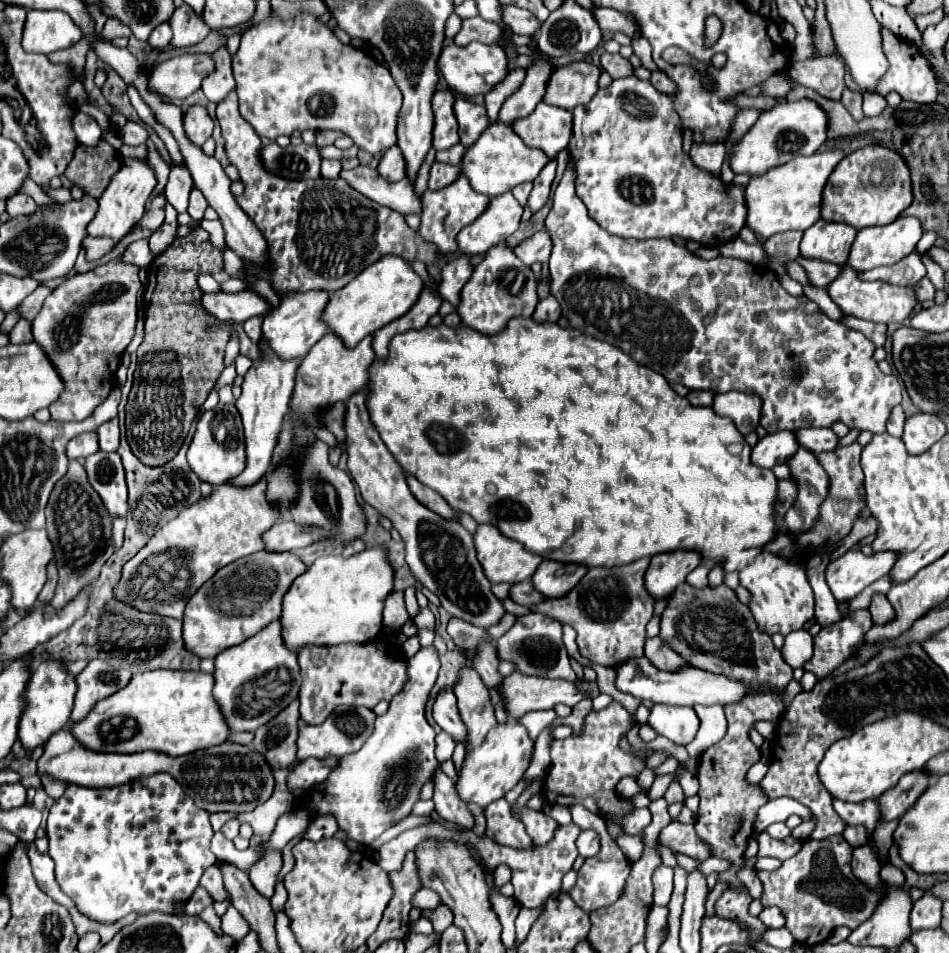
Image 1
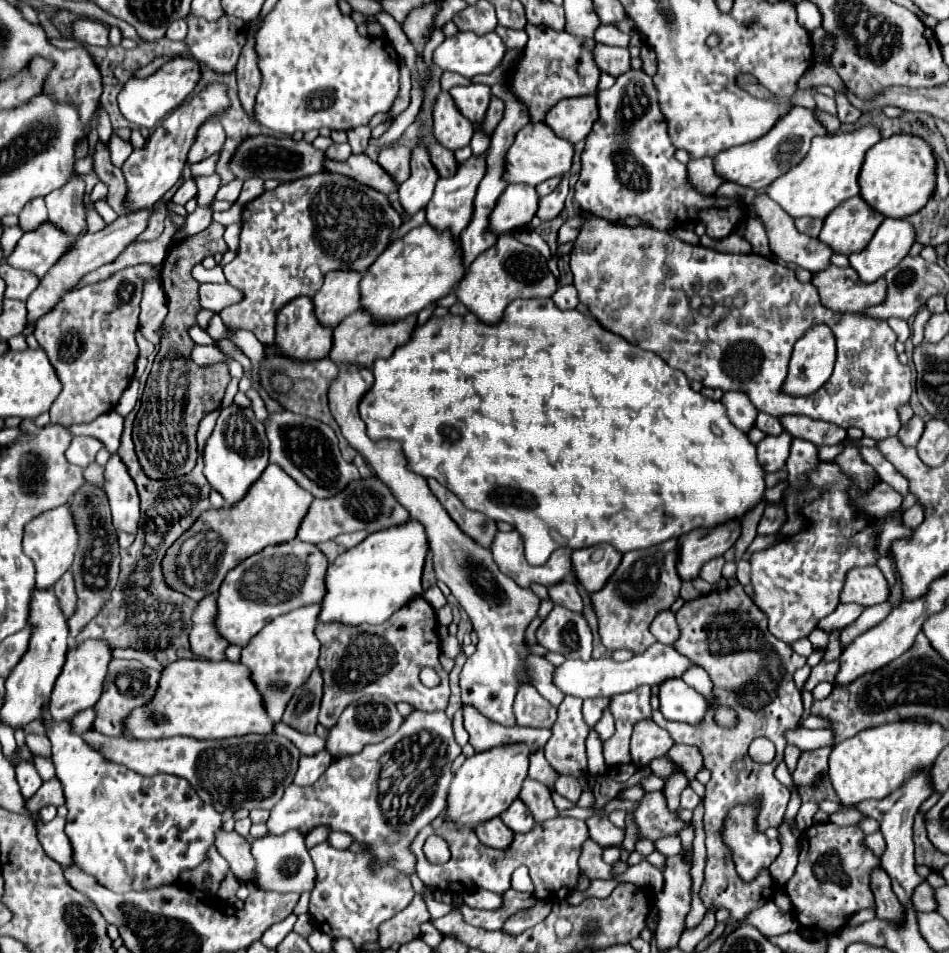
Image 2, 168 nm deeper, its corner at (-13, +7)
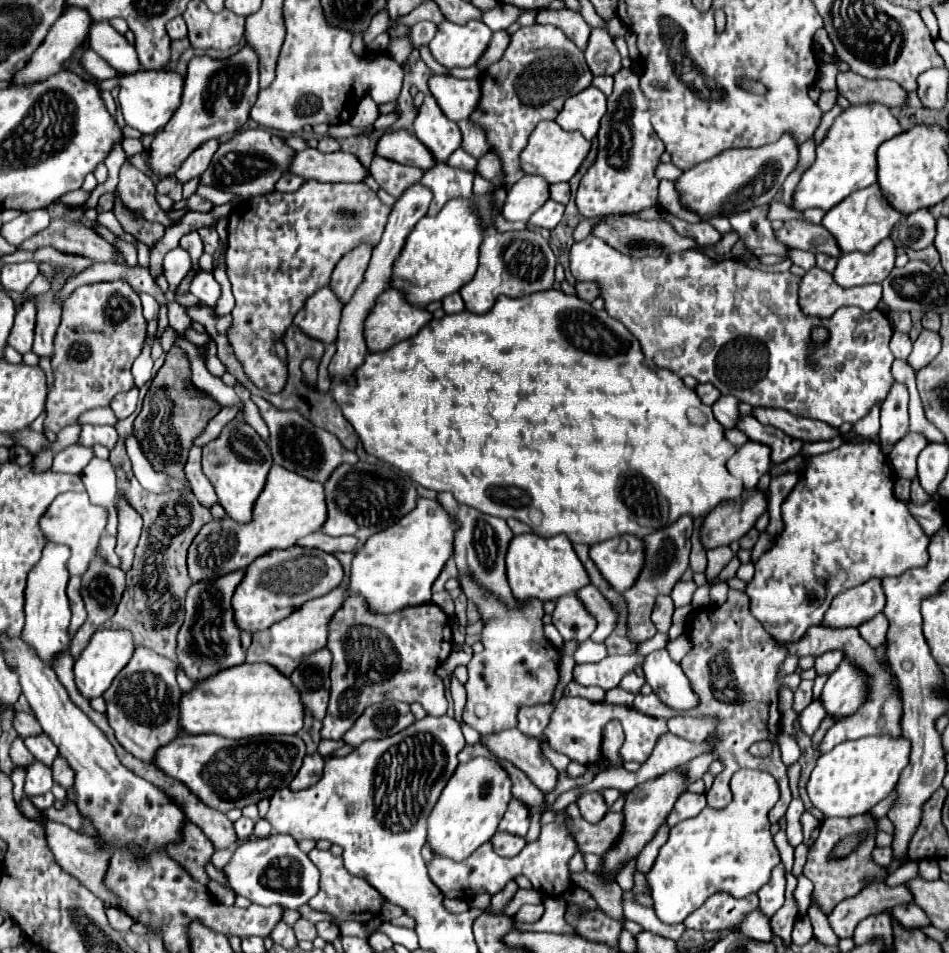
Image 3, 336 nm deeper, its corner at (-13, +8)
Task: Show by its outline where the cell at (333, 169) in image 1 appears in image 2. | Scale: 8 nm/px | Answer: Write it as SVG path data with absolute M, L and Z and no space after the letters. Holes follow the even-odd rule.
M335 143L325 151L325 155L335 159L335 161L347 161L347 157L351 155L351 147L349 147L349 143L343 143L343 145Z

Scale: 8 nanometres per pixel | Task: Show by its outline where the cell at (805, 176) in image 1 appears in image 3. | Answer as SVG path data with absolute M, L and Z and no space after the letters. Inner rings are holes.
M875 102L863 104L863 106L855 104L843 110L835 118L823 144L817 148L817 160L801 176L801 182L793 196L795 210L803 212L807 208L821 208L823 212L827 212L835 204L845 200L849 194L875 184L877 182L877 148L885 140L901 132L903 130L897 118L883 104L875 104Z

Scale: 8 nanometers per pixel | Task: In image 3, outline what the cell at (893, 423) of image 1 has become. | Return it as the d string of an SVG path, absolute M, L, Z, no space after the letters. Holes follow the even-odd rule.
M909 432L889 452L889 466L897 478L913 480L917 476L917 456L925 448L927 440L921 434Z

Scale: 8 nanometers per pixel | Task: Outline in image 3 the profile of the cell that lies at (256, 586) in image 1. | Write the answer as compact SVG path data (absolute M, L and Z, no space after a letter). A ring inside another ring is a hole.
M291 546L287 550L273 550L255 560L233 594L235 622L245 632L267 630L271 624L283 620L311 598L319 598L343 582L341 562L323 550Z

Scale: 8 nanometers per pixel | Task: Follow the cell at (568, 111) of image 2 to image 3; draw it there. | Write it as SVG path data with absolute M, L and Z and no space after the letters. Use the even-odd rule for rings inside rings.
M591 86L577 96L567 98L555 122L559 126L563 124L563 130L579 130L587 140L593 140L605 114L605 102L605 94L599 88Z

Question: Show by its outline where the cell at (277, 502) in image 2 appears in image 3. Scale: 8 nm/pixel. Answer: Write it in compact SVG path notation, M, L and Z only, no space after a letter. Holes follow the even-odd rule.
M273 466L261 492L253 520L249 524L239 524L229 516L223 520L211 520L201 528L197 538L193 540L187 556L189 576L193 582L213 580L227 572L235 572L239 568L247 568L255 558L275 550L289 548L299 538L317 532L323 528L323 520L327 520L327 504L323 484L315 480L307 480L283 466Z

